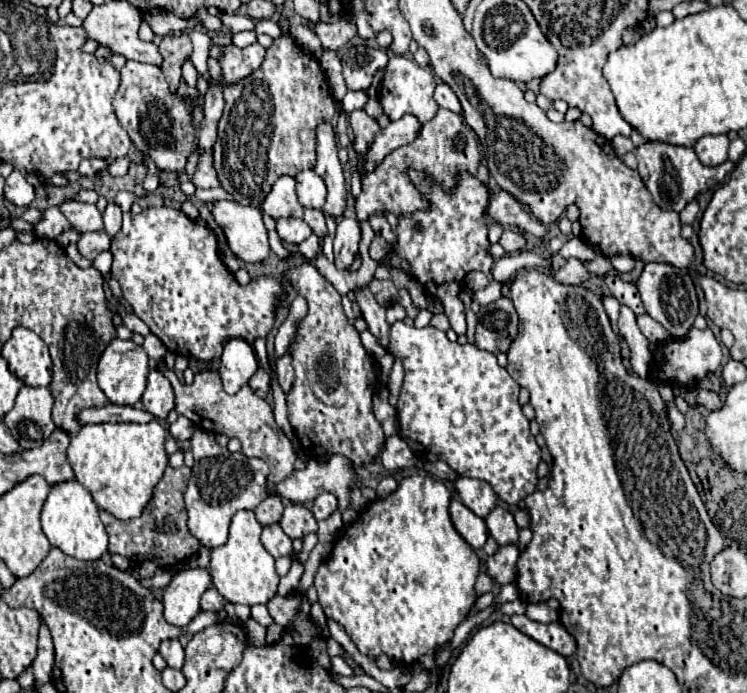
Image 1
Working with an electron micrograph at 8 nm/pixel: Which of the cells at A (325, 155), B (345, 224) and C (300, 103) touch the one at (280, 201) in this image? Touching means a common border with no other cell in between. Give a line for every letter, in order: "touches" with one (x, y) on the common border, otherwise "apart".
A: apart
B: apart
C: touches (272, 184)

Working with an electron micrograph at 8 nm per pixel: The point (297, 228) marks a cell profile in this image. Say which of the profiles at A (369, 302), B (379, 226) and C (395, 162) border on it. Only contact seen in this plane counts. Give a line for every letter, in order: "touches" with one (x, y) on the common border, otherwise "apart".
A: apart
B: apart
C: apart

